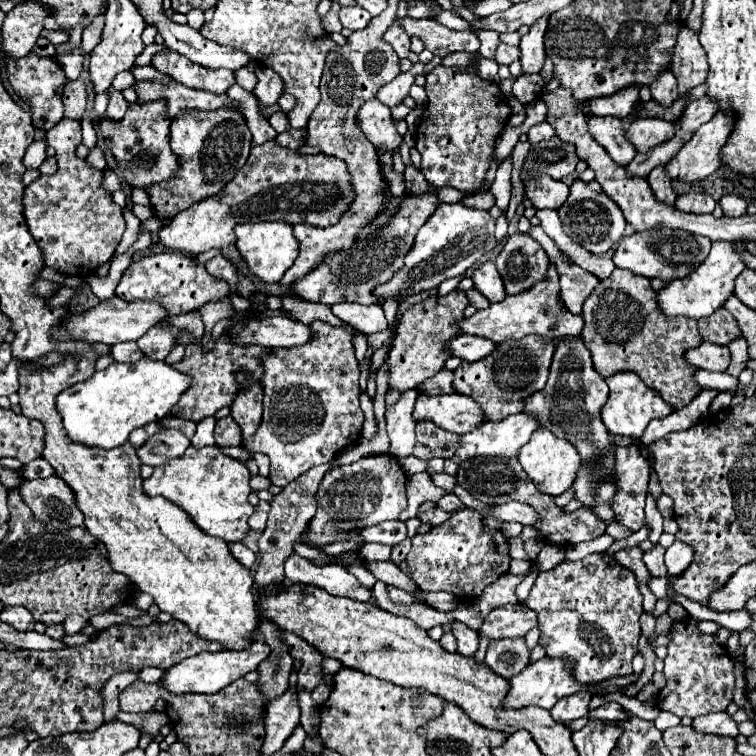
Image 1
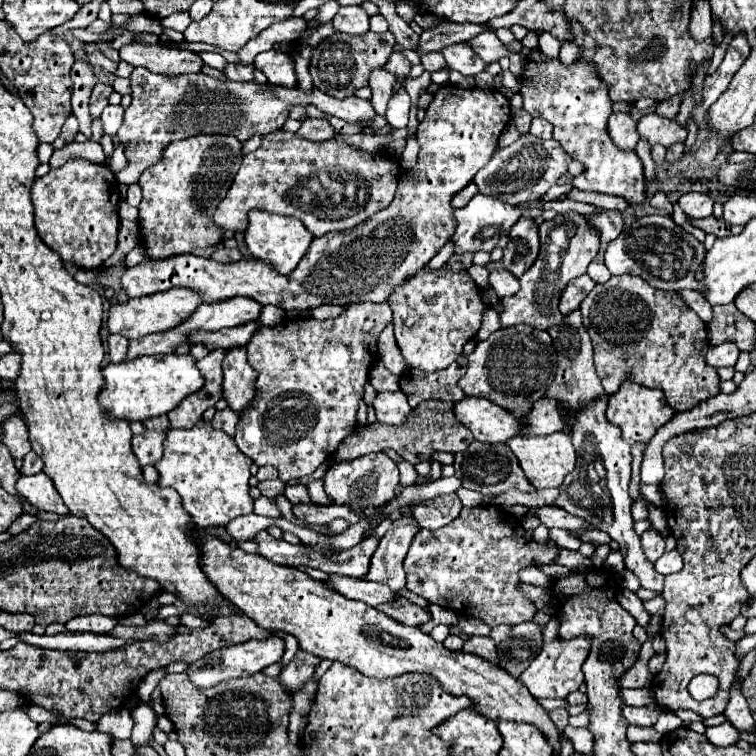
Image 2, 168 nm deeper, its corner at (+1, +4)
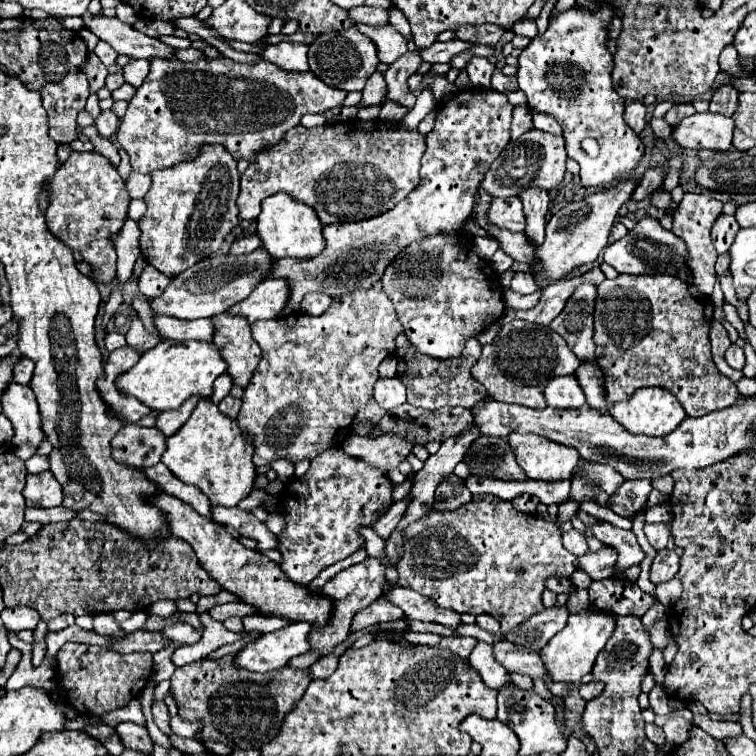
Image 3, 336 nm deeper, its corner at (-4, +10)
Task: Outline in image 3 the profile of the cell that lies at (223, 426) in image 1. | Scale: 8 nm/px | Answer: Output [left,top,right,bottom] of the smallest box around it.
[219,394,241,418]

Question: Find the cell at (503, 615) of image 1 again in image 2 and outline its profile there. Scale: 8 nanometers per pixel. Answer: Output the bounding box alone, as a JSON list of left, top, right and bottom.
[404,506,556,628]

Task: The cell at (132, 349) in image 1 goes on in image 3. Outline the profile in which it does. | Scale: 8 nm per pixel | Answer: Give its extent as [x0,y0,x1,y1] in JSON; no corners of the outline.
[105,332,125,352]

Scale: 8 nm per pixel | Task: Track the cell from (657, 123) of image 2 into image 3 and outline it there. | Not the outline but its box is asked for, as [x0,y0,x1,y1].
[673,112,733,152]

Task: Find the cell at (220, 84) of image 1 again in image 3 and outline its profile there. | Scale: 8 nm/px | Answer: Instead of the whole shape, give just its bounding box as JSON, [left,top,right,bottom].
[83,14,173,58]

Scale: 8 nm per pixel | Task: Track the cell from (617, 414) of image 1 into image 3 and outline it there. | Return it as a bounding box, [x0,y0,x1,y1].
[609,388,687,436]

